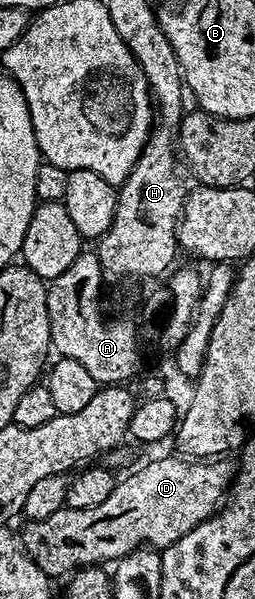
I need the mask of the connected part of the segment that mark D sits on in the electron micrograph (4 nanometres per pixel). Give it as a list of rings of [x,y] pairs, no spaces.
[[[170,455],[159,456],[124,480],[122,477],[113,494],[101,506],[93,506],[93,510],[65,506],[57,514],[49,514],[49,518],[27,520],[21,539],[29,558],[48,578],[66,577],[80,568],[110,565],[144,545],[162,550],[185,538],[189,530],[219,511],[235,479],[237,464],[231,458],[193,460]]]

